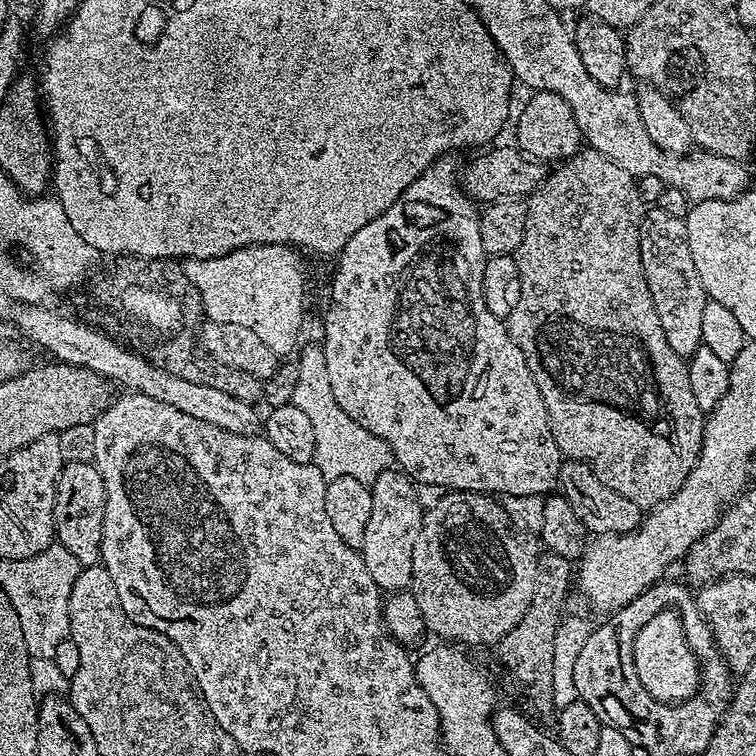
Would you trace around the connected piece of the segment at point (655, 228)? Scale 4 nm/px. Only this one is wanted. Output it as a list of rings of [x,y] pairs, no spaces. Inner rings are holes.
[[[652,206],[647,209],[640,229],[640,253],[642,254],[642,270],[646,278],[646,286],[650,286],[650,298],[654,298],[654,310],[658,310],[658,322],[662,322],[662,331],[666,333],[666,342],[670,342],[670,350],[682,358],[690,358],[702,347],[702,310],[706,310],[708,294],[702,286],[702,278],[698,278],[698,269],[694,266],[694,254],[690,254],[688,226],[683,219]]]

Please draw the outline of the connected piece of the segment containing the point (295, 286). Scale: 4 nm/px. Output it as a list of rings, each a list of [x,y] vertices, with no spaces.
[[[250,244],[247,248],[230,250],[224,256],[203,261],[199,265],[200,276],[197,275],[195,281],[204,304],[204,316],[214,324],[233,324],[254,330],[277,358],[284,358],[287,352],[295,353],[301,343],[299,324],[304,316],[304,272],[300,269],[300,256],[301,253],[291,246]]]

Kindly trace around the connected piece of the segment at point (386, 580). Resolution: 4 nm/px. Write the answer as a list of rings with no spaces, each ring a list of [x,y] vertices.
[[[403,471],[383,472],[370,487],[370,522],[366,522],[366,538],[359,551],[376,585],[385,593],[400,594],[412,583],[414,542],[418,542],[418,530],[422,530],[426,508],[420,505],[417,485]]]

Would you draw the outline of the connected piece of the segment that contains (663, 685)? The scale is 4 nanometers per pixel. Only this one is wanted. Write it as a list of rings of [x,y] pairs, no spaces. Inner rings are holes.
[[[666,609],[645,621],[632,639],[635,670],[642,688],[659,703],[678,704],[697,693],[701,680],[698,658],[691,652],[682,626],[682,618],[673,610]]]

